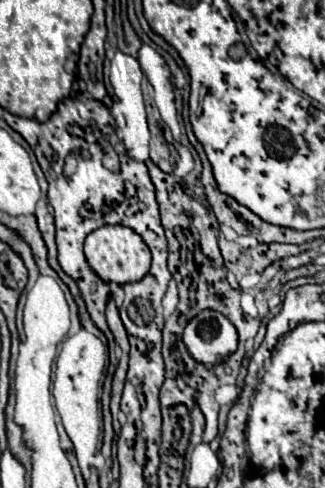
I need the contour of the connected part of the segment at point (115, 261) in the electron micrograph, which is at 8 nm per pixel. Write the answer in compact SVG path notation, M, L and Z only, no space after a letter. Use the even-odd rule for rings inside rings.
M116 224L116 226L102 226L102 228L94 230L92 234L88 234L86 242L84 242L84 254L86 254L86 260L88 260L90 268L102 280L118 282L118 284L140 280L148 272L150 262L152 262L150 248L144 244L142 236L132 232L132 228L124 228L120 224Z

